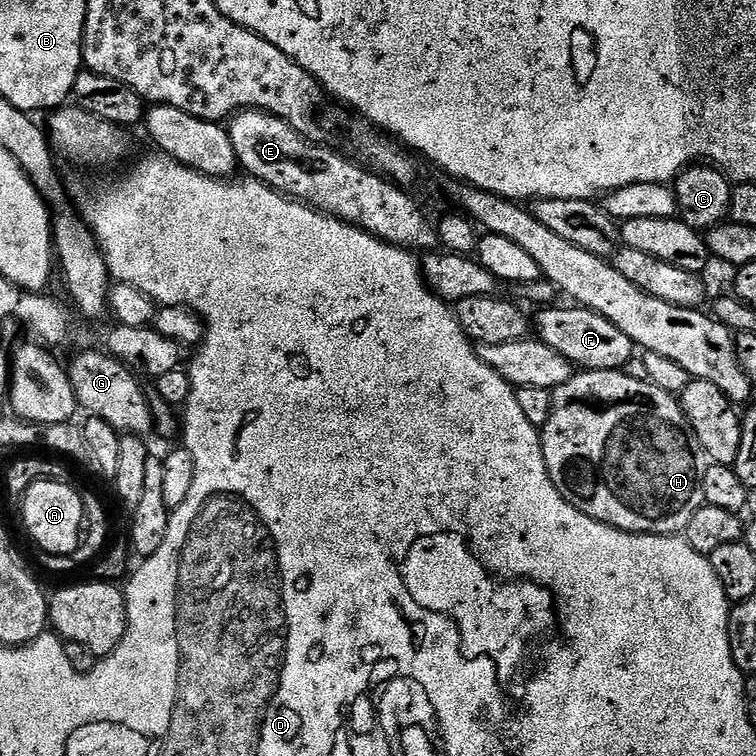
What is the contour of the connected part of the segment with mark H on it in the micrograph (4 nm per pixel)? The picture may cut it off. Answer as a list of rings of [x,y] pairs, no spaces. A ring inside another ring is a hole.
[[[587,370],[577,371],[562,386],[551,389],[552,405],[548,408],[548,421],[540,432],[540,445],[544,461],[548,467],[548,473],[556,488],[564,494],[566,502],[573,504],[579,512],[594,518],[603,524],[609,524],[611,528],[621,528],[623,532],[634,532],[645,536],[670,536],[683,533],[684,527],[694,518],[696,511],[703,506],[704,495],[702,494],[702,478],[704,471],[708,469],[709,458],[700,448],[698,438],[692,433],[688,419],[684,417],[684,409],[681,408],[679,399],[671,396],[664,388],[656,384],[647,384],[636,376],[627,376],[627,371],[618,372],[589,372]]]

